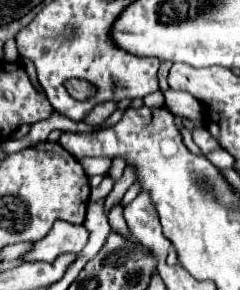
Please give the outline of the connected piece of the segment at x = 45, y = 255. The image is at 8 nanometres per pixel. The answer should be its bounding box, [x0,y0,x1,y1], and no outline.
[19,220,89,262]

